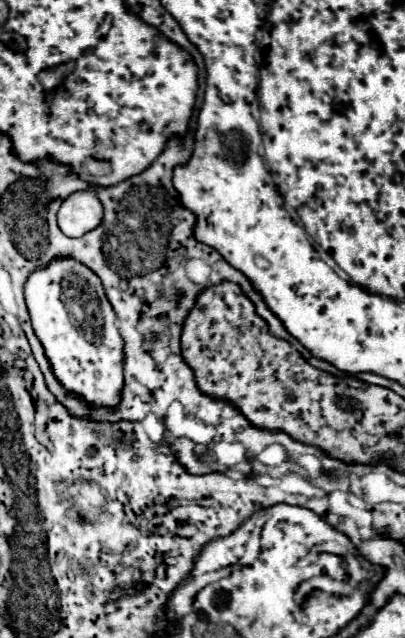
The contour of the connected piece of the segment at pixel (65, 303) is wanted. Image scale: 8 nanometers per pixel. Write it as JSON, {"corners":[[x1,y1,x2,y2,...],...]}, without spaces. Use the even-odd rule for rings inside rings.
{"corners":[[56,257,44,269,30,273,24,295,34,333,44,345,58,381,96,407,118,405,124,385,122,337,116,327,116,313,96,273,74,257]]}

